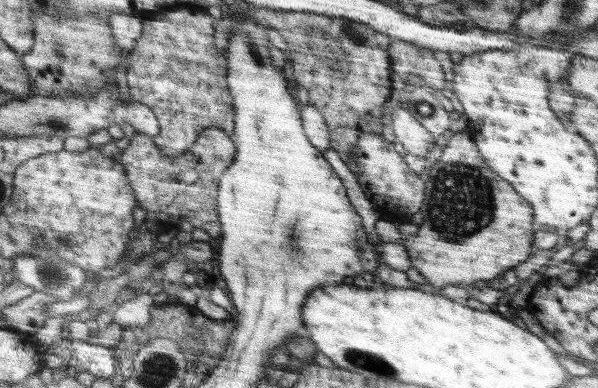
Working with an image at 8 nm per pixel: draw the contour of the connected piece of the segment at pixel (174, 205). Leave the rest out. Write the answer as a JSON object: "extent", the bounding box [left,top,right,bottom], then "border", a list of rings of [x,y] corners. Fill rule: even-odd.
{"extent":[119,127,235,242],"border":[[[208,127],[191,149],[179,157],[162,155],[151,137],[136,133],[122,150],[119,162],[136,195],[136,205],[146,211],[146,219],[155,222],[157,233],[180,227],[183,221],[187,221],[194,228],[204,229],[213,242],[222,231],[217,213],[218,180],[235,156],[235,143],[228,133]]]}

